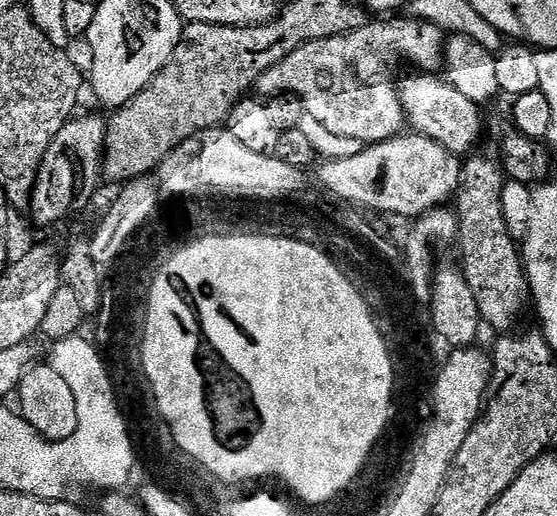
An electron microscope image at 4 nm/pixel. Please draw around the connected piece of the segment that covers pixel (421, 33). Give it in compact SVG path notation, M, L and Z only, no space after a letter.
M393 17L388 21L373 21L377 23L370 22L347 35L327 37L323 41L311 41L295 49L295 53L283 57L281 63L275 64L267 73L259 76L255 88L256 94L261 97L292 95L293 98L303 101L306 115L315 117L319 125L331 129L331 133L339 133L339 137L351 137L362 145L385 143L389 139L398 138L406 130L407 120L405 110L401 108L395 79L393 83L392 77L388 75L389 67L410 63L413 66L410 68L418 72L436 72L443 63L447 35L437 23L426 23L416 18L415 20L397 18L401 17Z

